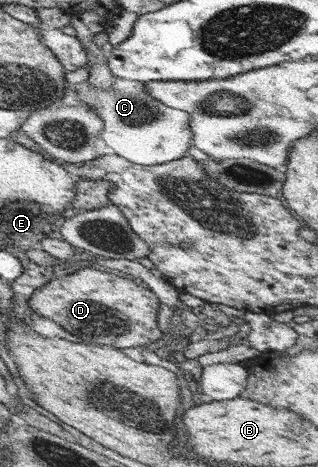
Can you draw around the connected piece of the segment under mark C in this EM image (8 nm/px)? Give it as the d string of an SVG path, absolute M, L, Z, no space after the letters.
M113 75L110 90L91 87L87 81L82 81L69 87L67 95L74 98L76 103L84 102L94 108L95 113L102 120L99 137L115 155L130 163L141 166L163 164L185 156L187 148L192 146L192 132L188 125L189 114L165 106L149 96L144 89L144 83Z

